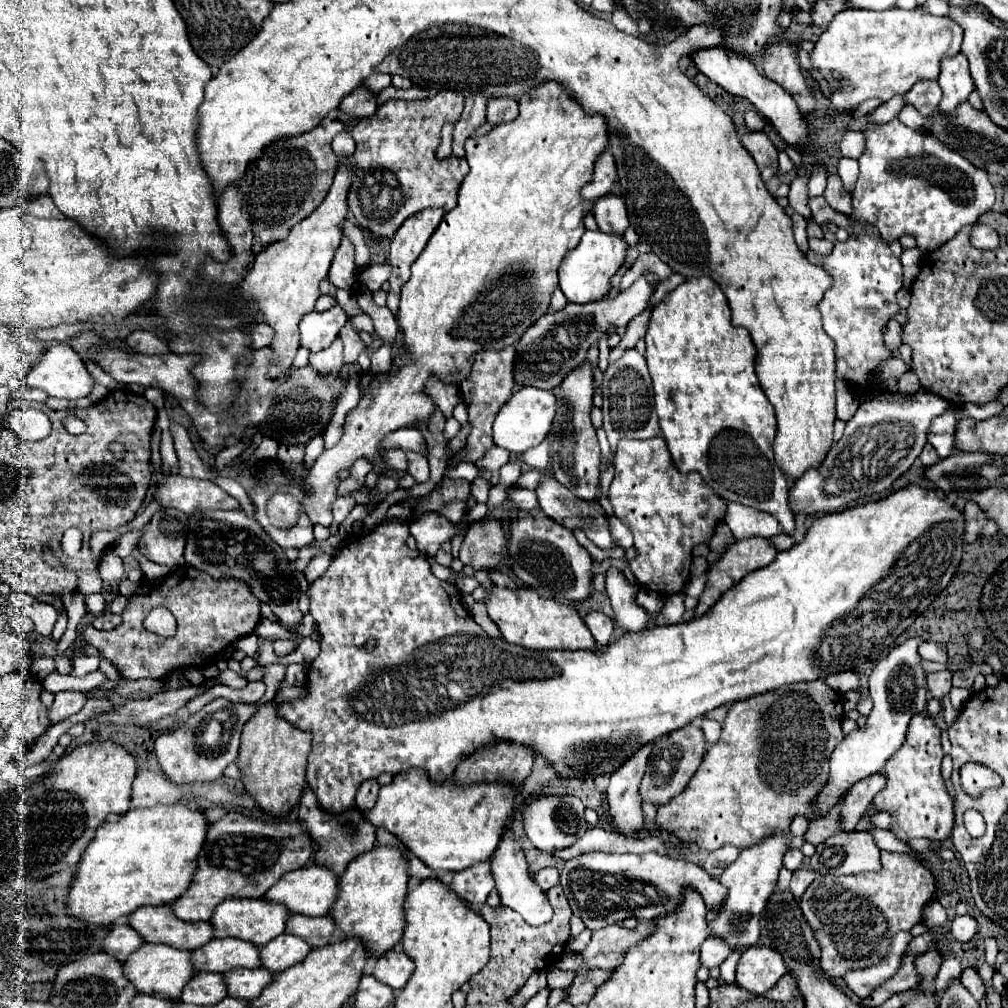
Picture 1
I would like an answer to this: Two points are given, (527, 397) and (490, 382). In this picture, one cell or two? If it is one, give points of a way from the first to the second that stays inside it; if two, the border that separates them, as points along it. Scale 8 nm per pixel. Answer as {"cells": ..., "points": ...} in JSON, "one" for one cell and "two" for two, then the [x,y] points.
{"cells":"two","points":[[494,446],[492,426],[495,417],[501,410],[501,407],[505,405],[514,393]]}

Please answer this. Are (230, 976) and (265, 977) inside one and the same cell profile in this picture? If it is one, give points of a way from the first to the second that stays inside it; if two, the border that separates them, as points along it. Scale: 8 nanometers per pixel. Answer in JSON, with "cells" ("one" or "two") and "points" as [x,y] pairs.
{"cells":"one","points":[[231,977]]}

